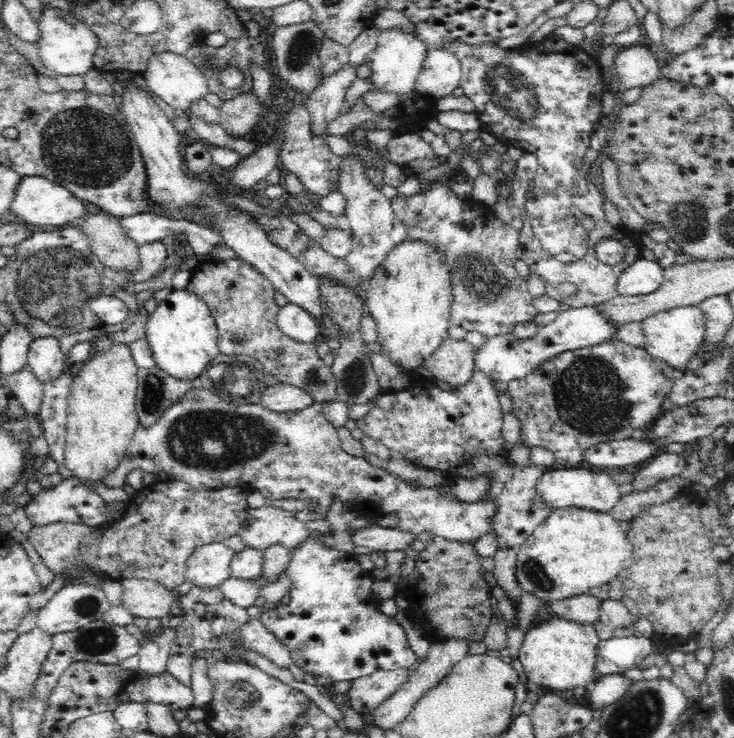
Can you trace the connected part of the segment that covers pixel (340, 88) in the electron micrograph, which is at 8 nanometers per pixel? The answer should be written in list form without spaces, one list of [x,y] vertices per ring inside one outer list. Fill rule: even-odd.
[[[345,64],[337,73],[327,76],[308,96],[306,107],[311,114],[310,128],[314,135],[322,137],[328,124],[340,116],[348,87],[356,78],[356,67]]]

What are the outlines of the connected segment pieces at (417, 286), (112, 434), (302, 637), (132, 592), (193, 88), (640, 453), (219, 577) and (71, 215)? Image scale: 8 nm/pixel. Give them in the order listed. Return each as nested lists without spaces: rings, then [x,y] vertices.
[[[404,240],[402,244],[390,249],[382,264],[376,269],[372,278],[362,290],[363,299],[368,306],[369,315],[376,321],[378,327],[378,343],[382,345],[384,356],[390,356],[393,364],[408,369],[413,374],[418,366],[423,366],[424,361],[440,346],[440,343],[448,337],[450,308],[452,306],[452,279],[450,269],[444,265],[444,253],[440,253],[436,247],[425,244],[422,240],[409,242]]]
[[[114,344],[105,351],[98,351],[95,347],[91,352],[89,358],[84,362],[83,367],[74,375],[70,392],[68,393],[67,398],[67,434],[66,434],[66,449],[64,456],[64,466],[72,472],[72,477],[78,479],[82,482],[82,485],[85,482],[94,482],[96,488],[99,484],[104,483],[103,480],[106,479],[106,476],[110,475],[110,472],[114,471],[114,468],[118,467],[118,464],[121,464],[121,459],[125,456],[128,446],[132,441],[134,432],[139,428],[138,415],[135,409],[135,402],[137,397],[137,370],[138,365],[133,361],[129,345],[128,344]]]
[[[320,531],[309,533],[306,540],[290,551],[290,562],[284,574],[292,581],[289,602],[277,606],[274,612],[263,612],[260,621],[280,643],[290,649],[292,663],[306,673],[326,678],[328,682],[353,681],[359,676],[369,675],[377,670],[406,668],[416,662],[416,654],[408,643],[406,629],[393,616],[380,612],[380,600],[370,589],[371,578],[364,572],[354,556],[348,552],[326,547]]]
[[[122,579],[122,605],[138,618],[161,618],[176,610],[176,595],[152,580]]]
[[[173,52],[154,54],[148,60],[146,70],[141,74],[146,80],[150,91],[160,98],[166,106],[174,110],[182,109],[187,111],[196,100],[201,100],[209,94],[206,76],[196,64],[192,63],[184,55],[174,54]]]
[[[634,436],[623,440],[614,440],[595,444],[585,451],[584,462],[593,469],[626,467],[655,457],[666,447],[646,440],[636,440]]]
[[[224,541],[196,548],[187,561],[187,581],[199,587],[219,587],[231,578],[230,566],[235,554]]]
[[[42,176],[23,177],[14,192],[14,200],[9,209],[16,214],[18,222],[26,223],[33,231],[43,231],[42,228],[50,228],[50,226],[72,224],[75,219],[86,214],[86,206],[70,192],[70,189]]]

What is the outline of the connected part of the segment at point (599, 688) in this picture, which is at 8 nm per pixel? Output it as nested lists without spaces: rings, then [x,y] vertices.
[[[607,674],[594,680],[592,686],[588,688],[590,693],[590,706],[592,710],[604,709],[609,704],[614,704],[633,683],[622,674]]]

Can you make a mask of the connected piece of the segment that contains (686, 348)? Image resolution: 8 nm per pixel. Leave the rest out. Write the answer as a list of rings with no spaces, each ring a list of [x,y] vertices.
[[[698,305],[657,312],[654,316],[642,320],[642,328],[646,335],[645,349],[650,356],[663,360],[679,374],[688,370],[695,360],[696,352],[702,346],[706,332],[705,318]]]

